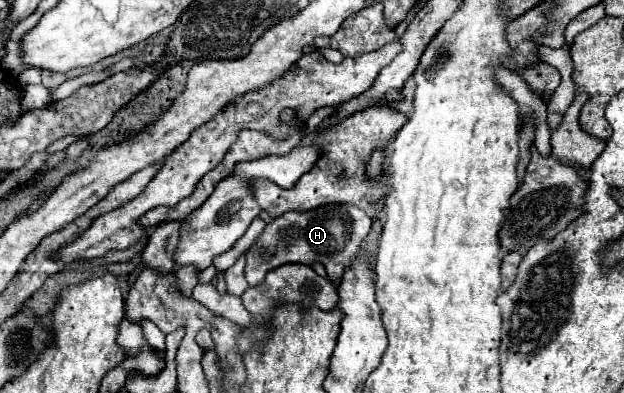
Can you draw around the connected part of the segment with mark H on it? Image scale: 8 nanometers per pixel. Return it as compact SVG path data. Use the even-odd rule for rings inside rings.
M326 205L306 213L296 213L296 211L286 213L278 219L272 219L264 227L262 235L248 249L244 277L248 285L258 285L264 281L268 271L280 265L286 263L310 265L312 261L320 261L326 267L330 281L338 285L342 281L346 267L350 267L354 255L358 253L362 239L368 235L370 227L372 219L366 217L366 213L362 213L358 207L350 205Z

